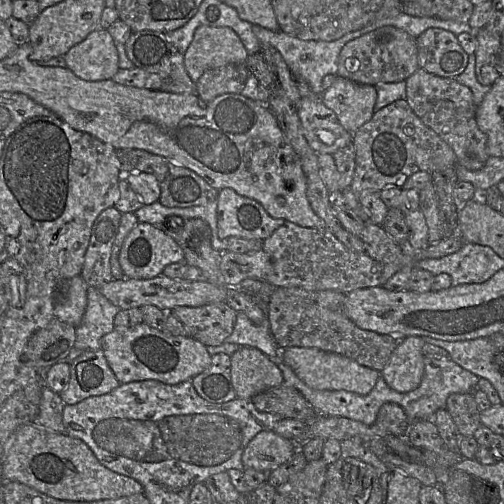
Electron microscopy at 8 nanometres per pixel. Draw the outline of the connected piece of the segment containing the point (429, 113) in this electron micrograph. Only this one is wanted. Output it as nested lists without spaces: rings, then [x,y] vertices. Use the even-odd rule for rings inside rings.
[[[418,68],[406,80],[406,101],[421,121],[437,133],[454,151],[457,166],[481,169],[488,158],[487,136],[476,121],[477,105],[472,91],[453,78],[443,78]]]

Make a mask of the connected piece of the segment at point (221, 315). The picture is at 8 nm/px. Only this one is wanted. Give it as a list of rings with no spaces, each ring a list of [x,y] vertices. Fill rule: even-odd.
[[[226,302],[197,307],[178,306],[171,313],[183,323],[188,336],[206,347],[226,342],[233,332],[237,316],[237,312]]]

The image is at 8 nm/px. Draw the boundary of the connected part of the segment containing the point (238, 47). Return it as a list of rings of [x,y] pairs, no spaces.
[[[199,26],[194,33],[188,49],[184,55],[185,70],[195,83],[209,69],[228,64],[245,64],[249,56],[239,36],[229,27]]]

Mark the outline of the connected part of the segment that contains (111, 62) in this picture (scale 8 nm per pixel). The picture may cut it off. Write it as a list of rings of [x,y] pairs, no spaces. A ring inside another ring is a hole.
[[[101,27],[70,48],[63,58],[66,68],[85,81],[109,80],[119,70],[115,41]]]

